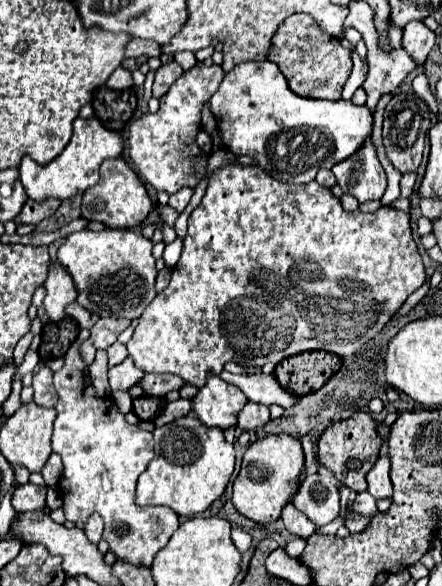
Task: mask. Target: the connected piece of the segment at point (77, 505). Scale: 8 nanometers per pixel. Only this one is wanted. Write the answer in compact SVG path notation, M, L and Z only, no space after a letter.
M77 342L67 350L65 366L55 372L53 384L59 402L55 406L57 418L51 448L63 458L63 474L57 488L63 496L67 520L89 520L91 514L99 514L105 522L103 540L109 542L117 560L149 568L157 552L167 546L179 528L179 516L171 508L141 508L135 504L137 478L153 460L153 434L127 424L111 398L95 396Z

